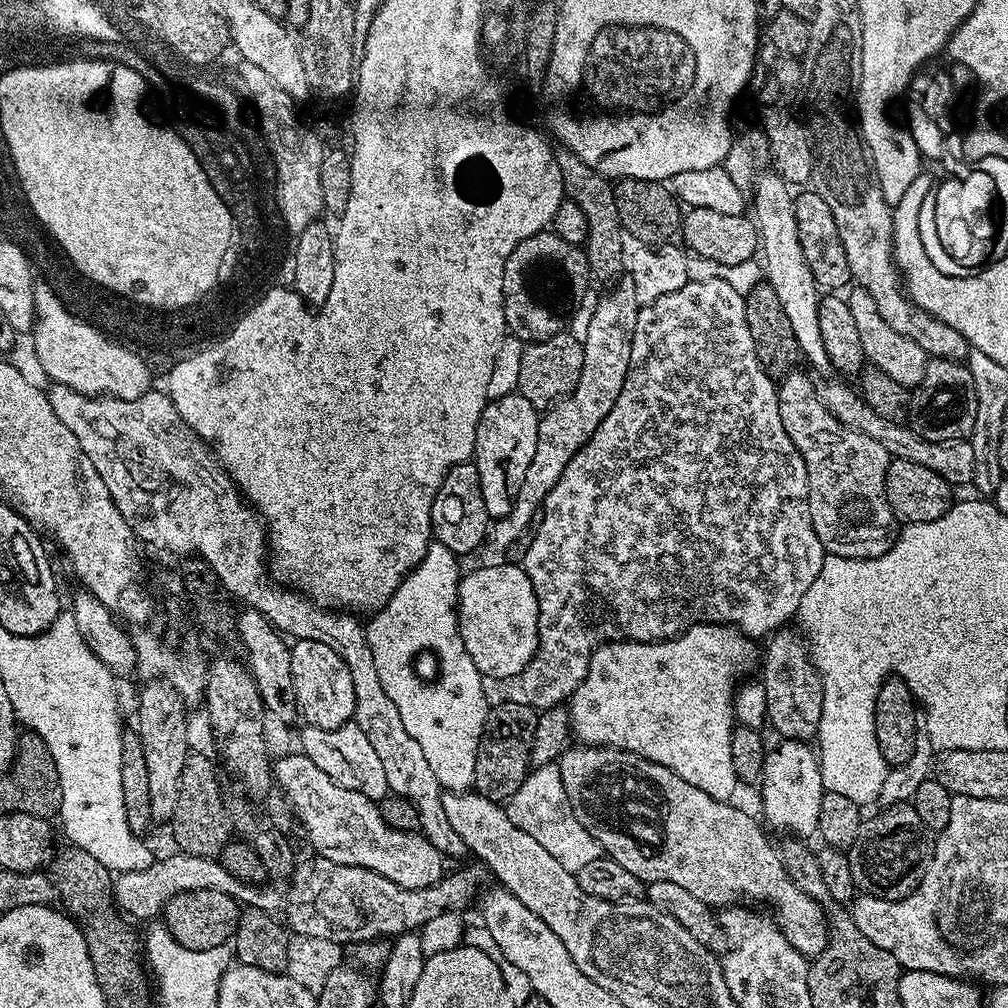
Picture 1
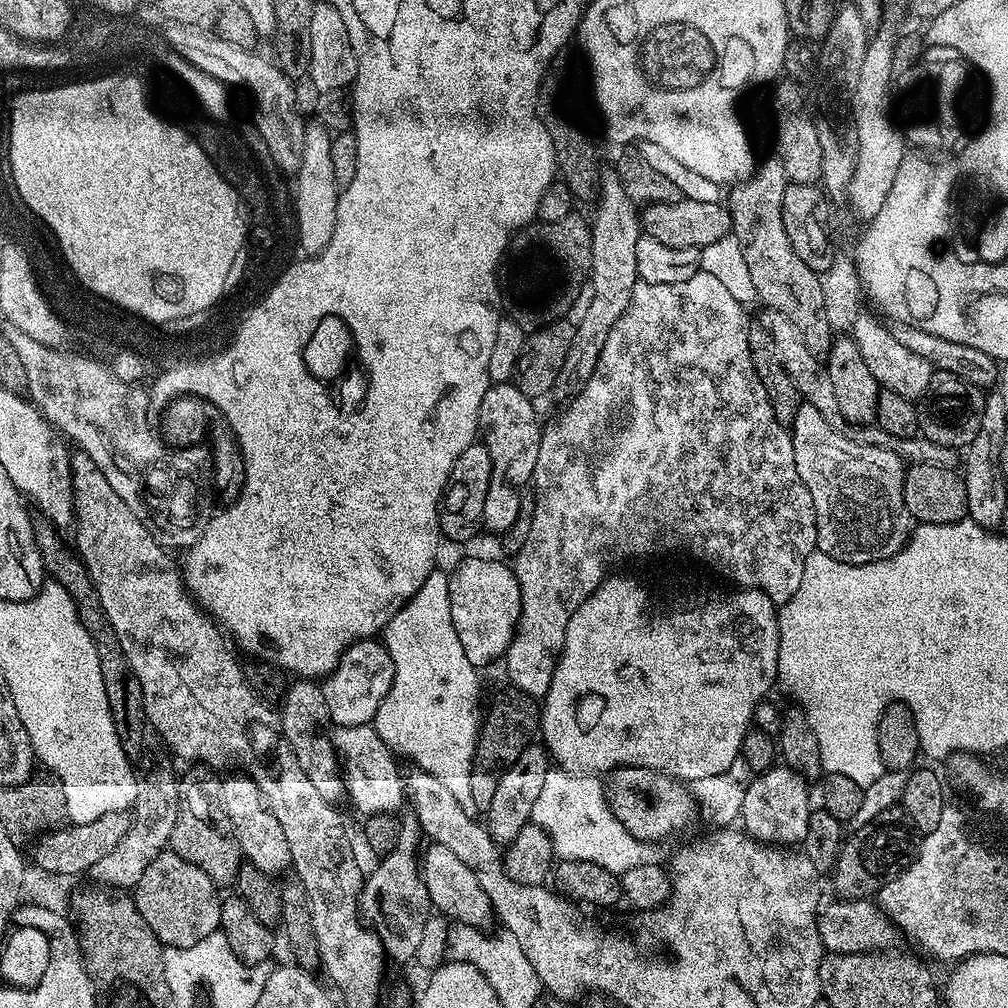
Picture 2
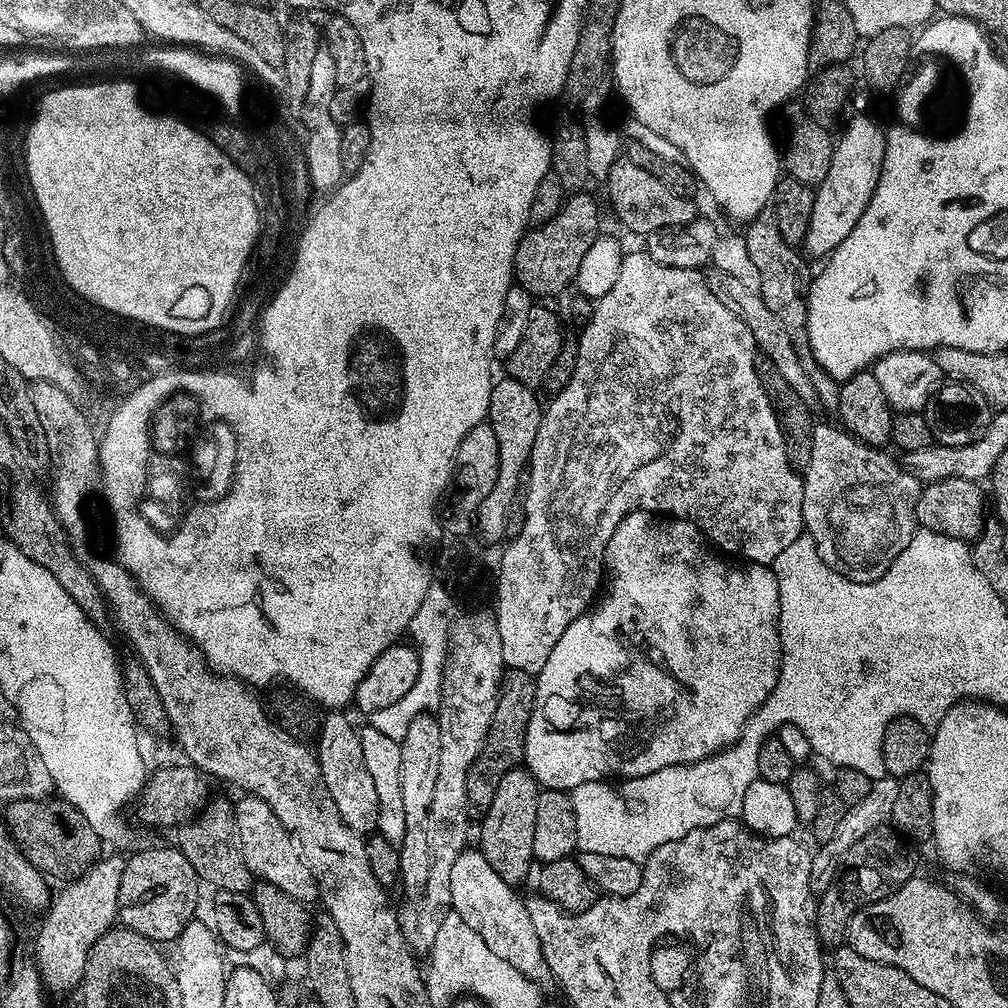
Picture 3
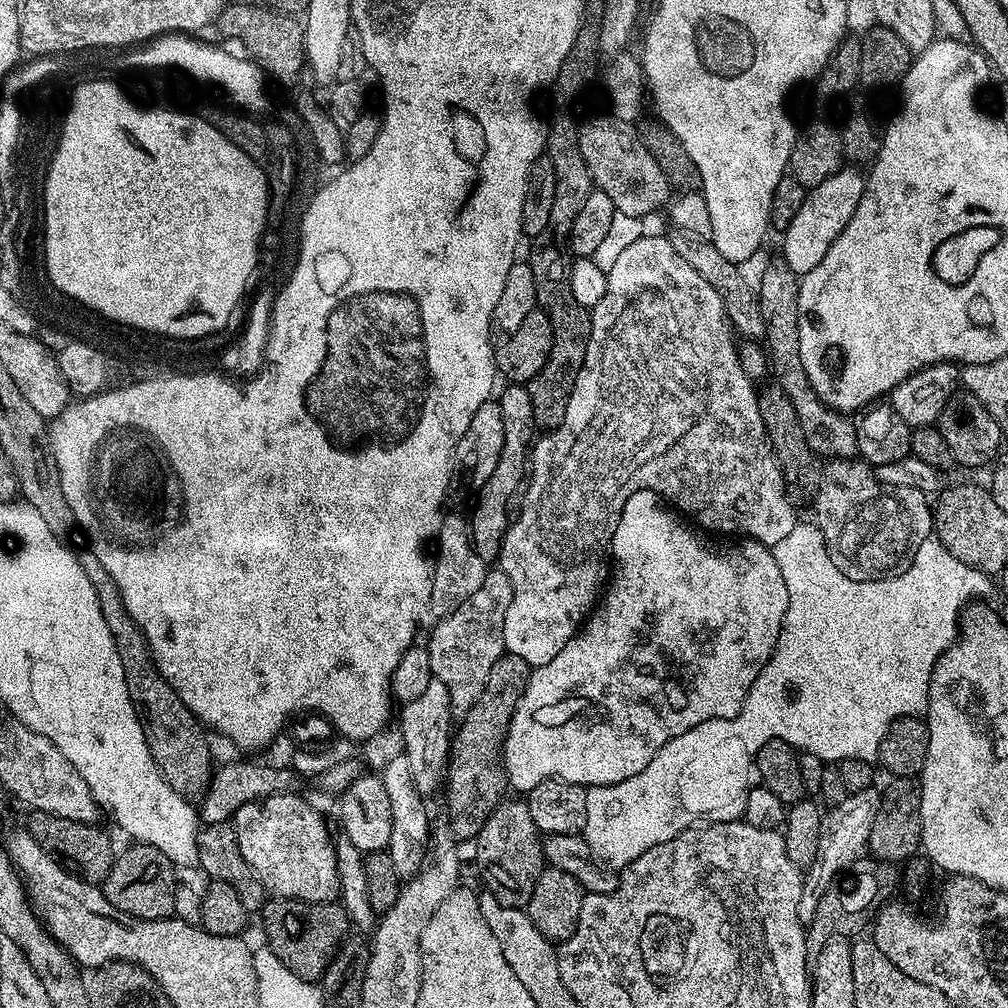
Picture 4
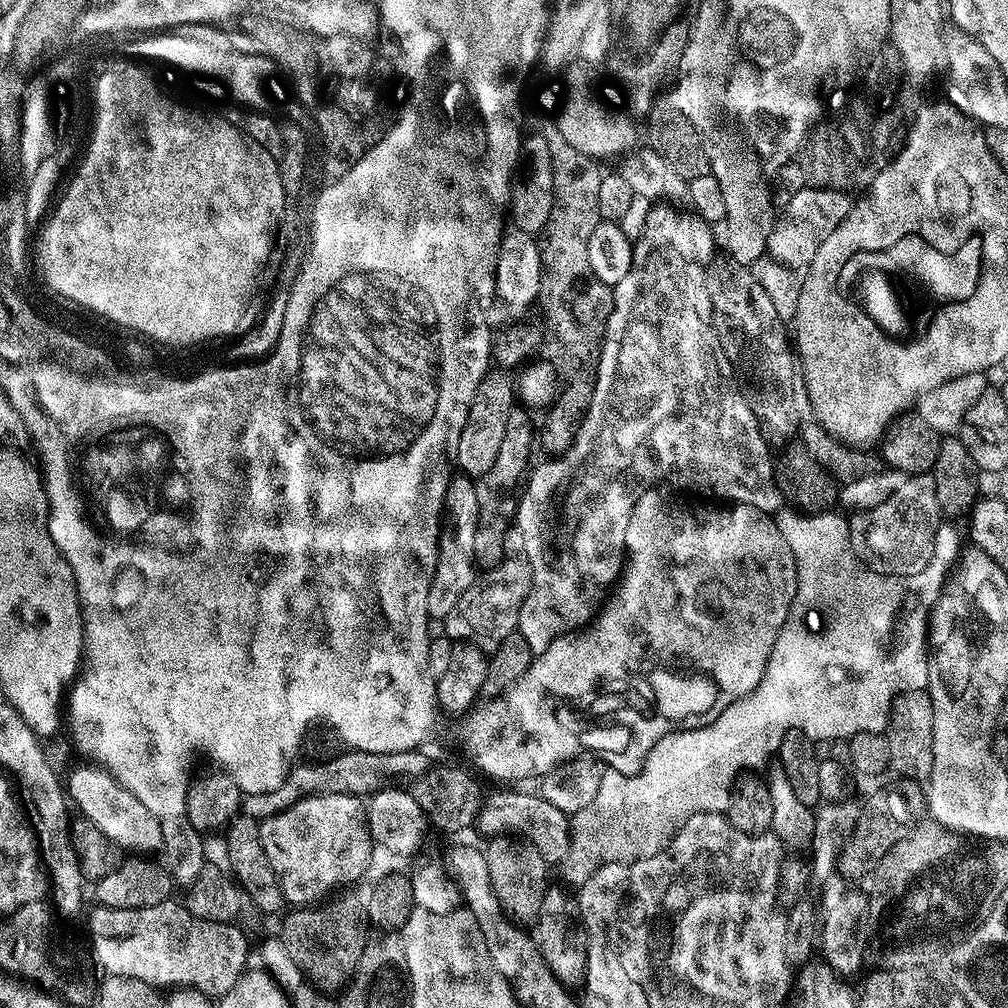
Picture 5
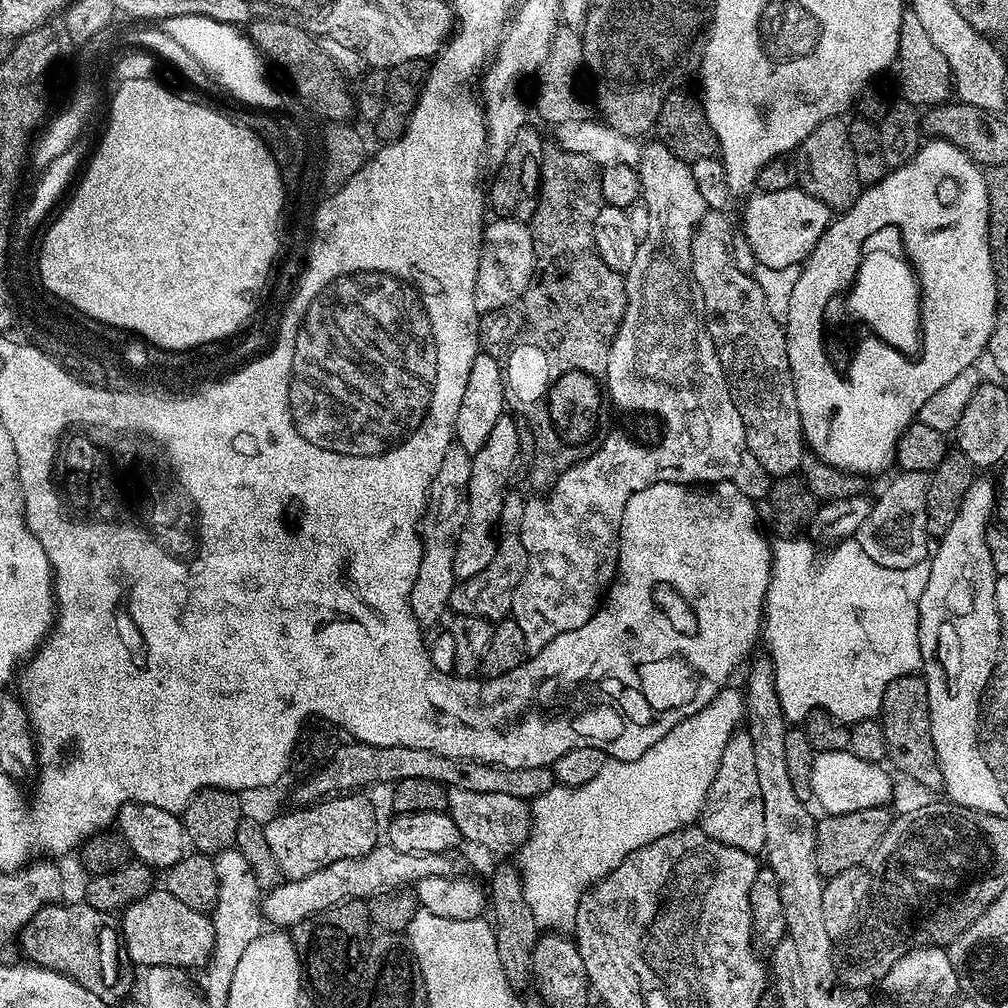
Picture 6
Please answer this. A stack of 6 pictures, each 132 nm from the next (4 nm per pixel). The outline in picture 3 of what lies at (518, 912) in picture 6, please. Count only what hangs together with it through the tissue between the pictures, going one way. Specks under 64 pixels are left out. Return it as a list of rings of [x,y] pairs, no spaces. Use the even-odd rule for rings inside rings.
[[[517,766],[511,768],[498,782],[498,790],[494,793],[494,802],[490,802],[488,811],[483,813],[480,824],[479,851],[483,852],[486,862],[494,866],[498,878],[513,886],[520,883],[532,872],[534,861],[534,818],[538,818],[538,798],[542,789],[527,768]]]

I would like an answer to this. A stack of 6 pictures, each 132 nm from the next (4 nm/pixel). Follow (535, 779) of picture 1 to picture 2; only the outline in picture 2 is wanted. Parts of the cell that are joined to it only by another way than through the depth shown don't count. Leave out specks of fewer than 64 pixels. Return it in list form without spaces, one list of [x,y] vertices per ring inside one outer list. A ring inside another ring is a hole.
[[[559,766],[553,767],[546,774],[546,783],[542,785],[542,791],[538,794],[538,802],[534,802],[531,823],[538,825],[550,838],[553,853],[560,860],[595,862],[597,866],[606,866],[606,870],[617,874],[634,870],[634,866],[660,864],[662,860],[659,843],[634,838],[634,834],[630,834],[626,826],[622,826],[622,822],[614,818],[604,796],[604,785],[596,776],[582,776],[575,772],[565,772]]]

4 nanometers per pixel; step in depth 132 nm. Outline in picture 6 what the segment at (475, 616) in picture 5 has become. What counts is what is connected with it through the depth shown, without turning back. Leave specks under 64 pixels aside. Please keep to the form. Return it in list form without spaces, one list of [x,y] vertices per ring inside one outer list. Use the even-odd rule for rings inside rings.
[[[505,491],[504,494],[502,514],[498,525],[500,533],[494,550],[494,558],[490,561],[490,566],[486,566],[486,570],[474,574],[474,578],[459,581],[453,588],[450,601],[453,613],[462,616],[477,616],[489,622],[499,622],[511,613],[514,590],[518,590],[518,586],[528,572],[526,546],[522,546],[519,533],[525,497],[512,491]]]

